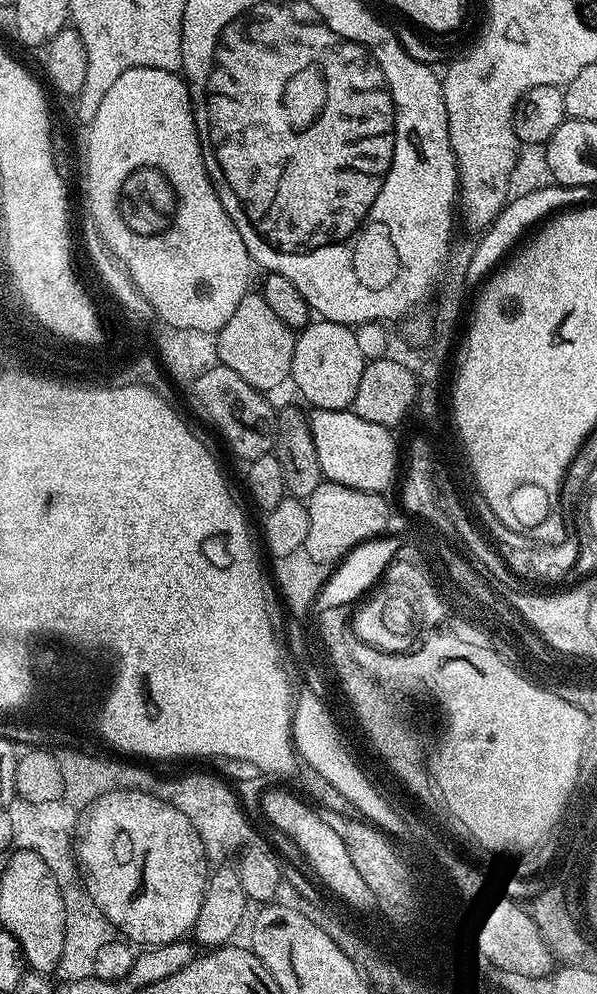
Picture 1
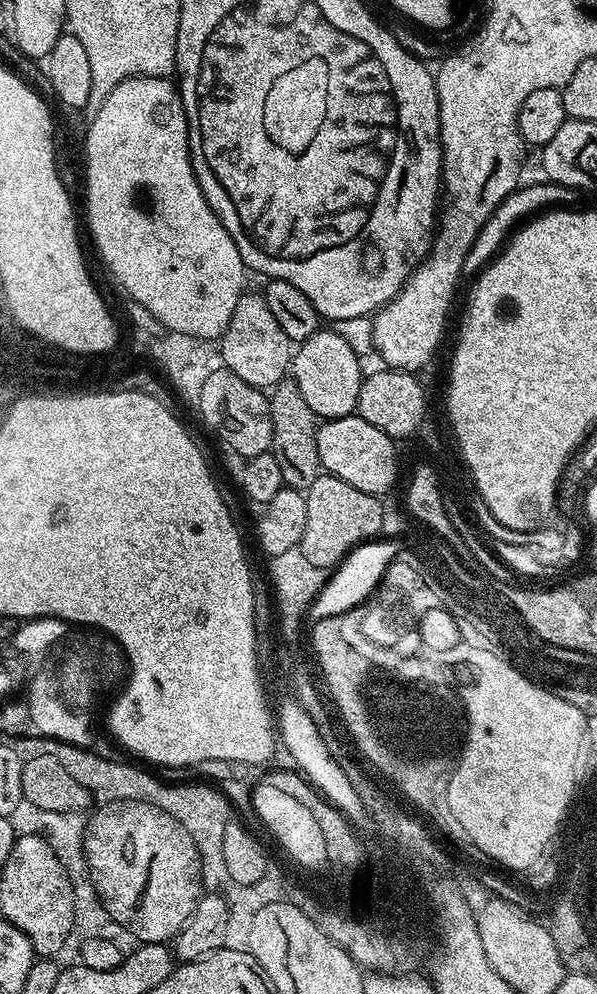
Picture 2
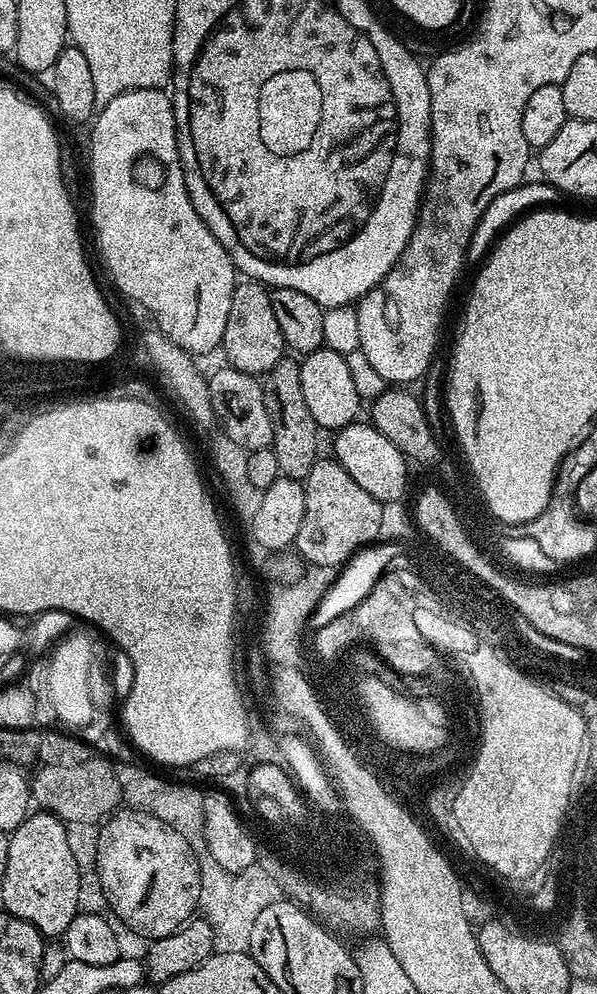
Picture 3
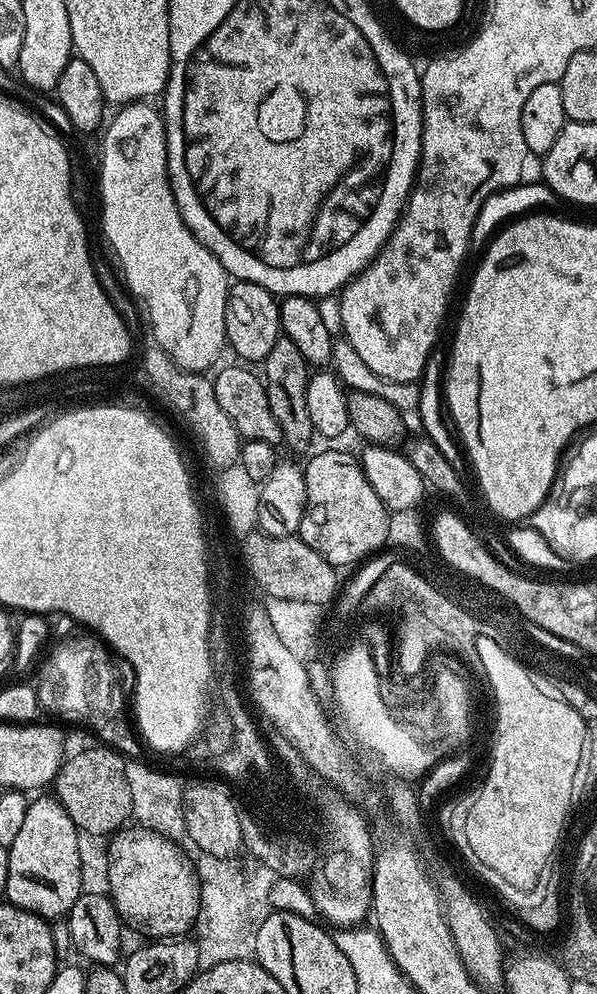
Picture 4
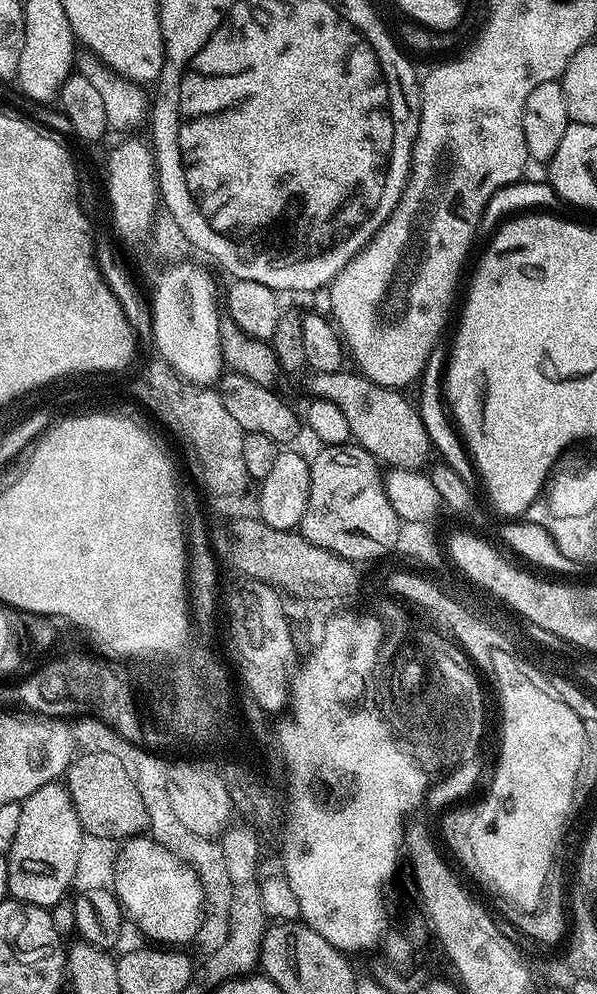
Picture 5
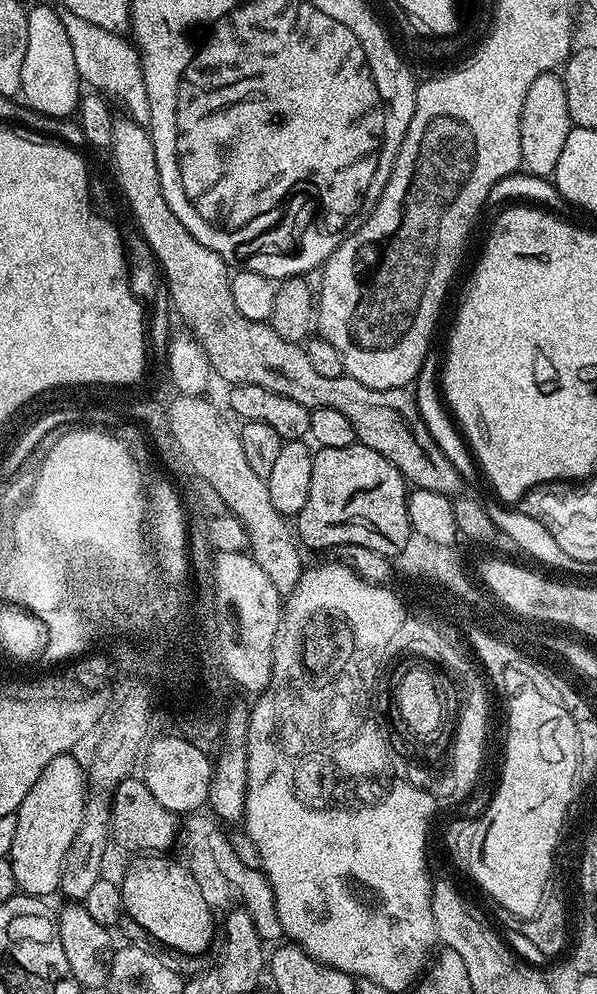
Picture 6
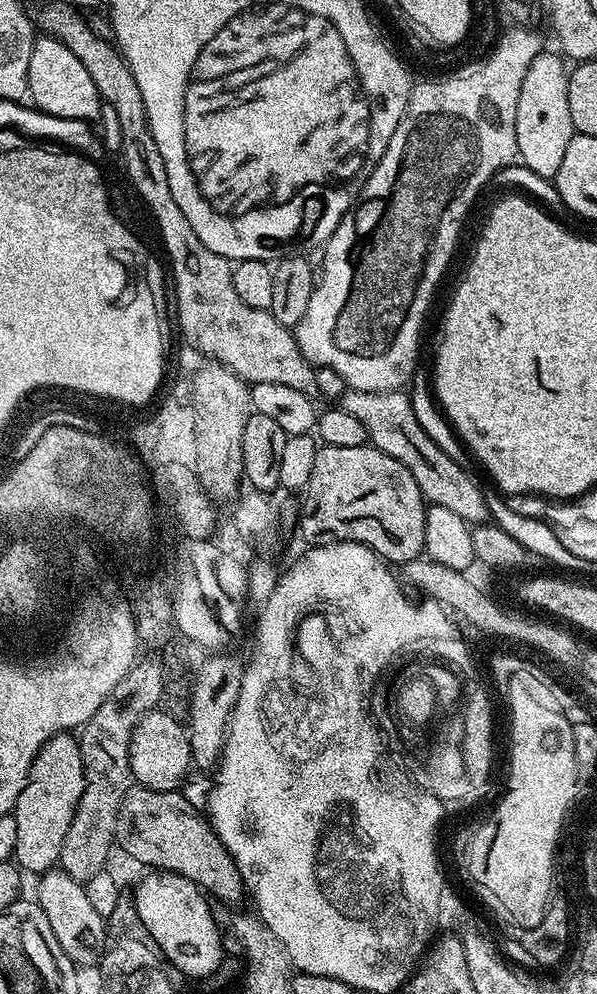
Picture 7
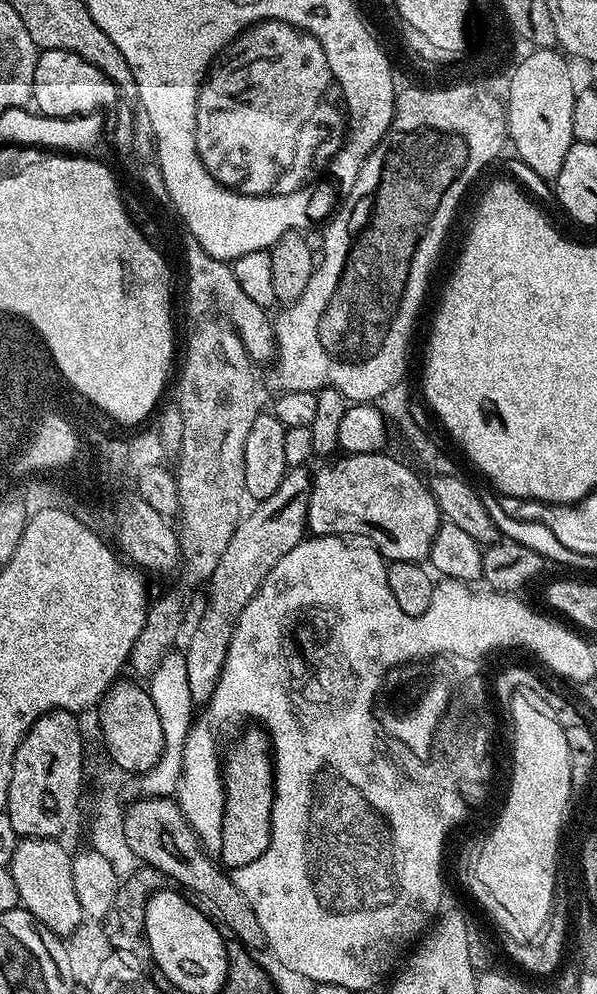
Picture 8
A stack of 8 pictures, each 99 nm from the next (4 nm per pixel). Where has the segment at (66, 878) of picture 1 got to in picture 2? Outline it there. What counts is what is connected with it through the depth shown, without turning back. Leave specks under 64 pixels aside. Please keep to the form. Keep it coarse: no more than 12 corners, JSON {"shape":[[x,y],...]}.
{"shape":[[20,800],[17,837],[40,836],[70,878],[74,925],[117,942],[126,933],[92,885],[86,820]]}

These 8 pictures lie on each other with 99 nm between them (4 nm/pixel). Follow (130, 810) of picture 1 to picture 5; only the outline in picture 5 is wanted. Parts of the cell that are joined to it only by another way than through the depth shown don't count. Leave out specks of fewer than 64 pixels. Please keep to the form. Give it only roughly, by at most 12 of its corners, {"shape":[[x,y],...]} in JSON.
{"shape":[[151,835],[119,845],[114,891],[160,946],[197,939],[196,876]]}

